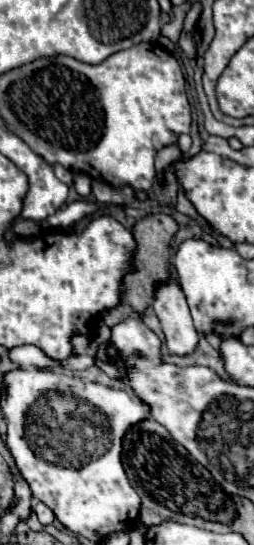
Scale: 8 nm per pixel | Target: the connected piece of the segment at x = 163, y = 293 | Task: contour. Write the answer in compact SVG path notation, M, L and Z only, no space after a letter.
M173 277L159 283L151 305L155 309L155 315L161 321L169 351L175 355L193 353L197 347L199 335L193 327L193 319L191 319L187 303L185 303L181 285Z

